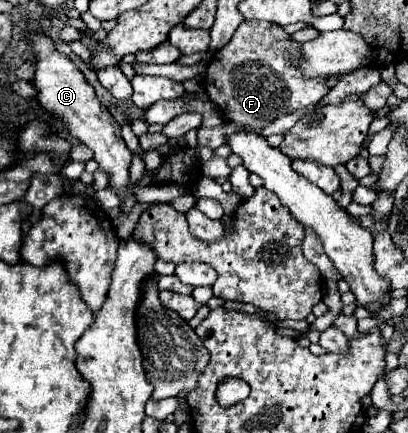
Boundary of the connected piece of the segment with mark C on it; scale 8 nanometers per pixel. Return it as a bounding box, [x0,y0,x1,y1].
[29,35,137,213]

